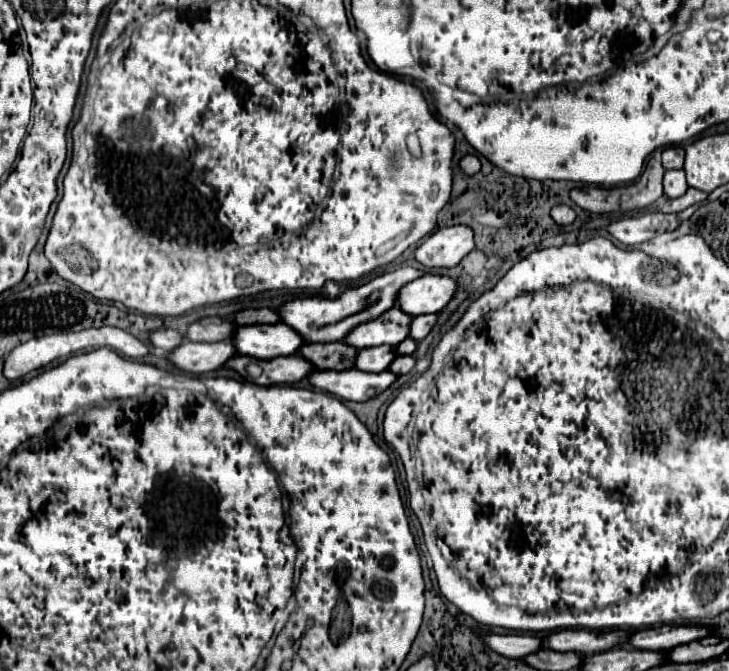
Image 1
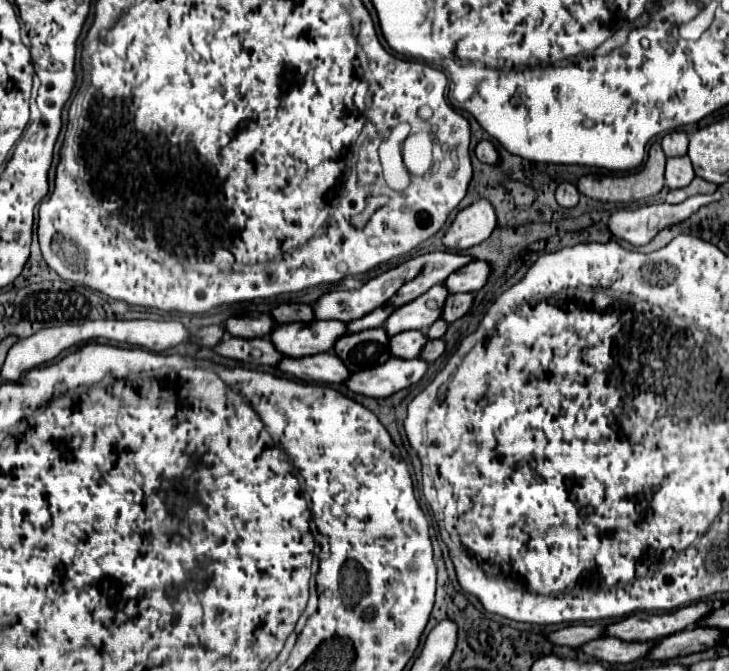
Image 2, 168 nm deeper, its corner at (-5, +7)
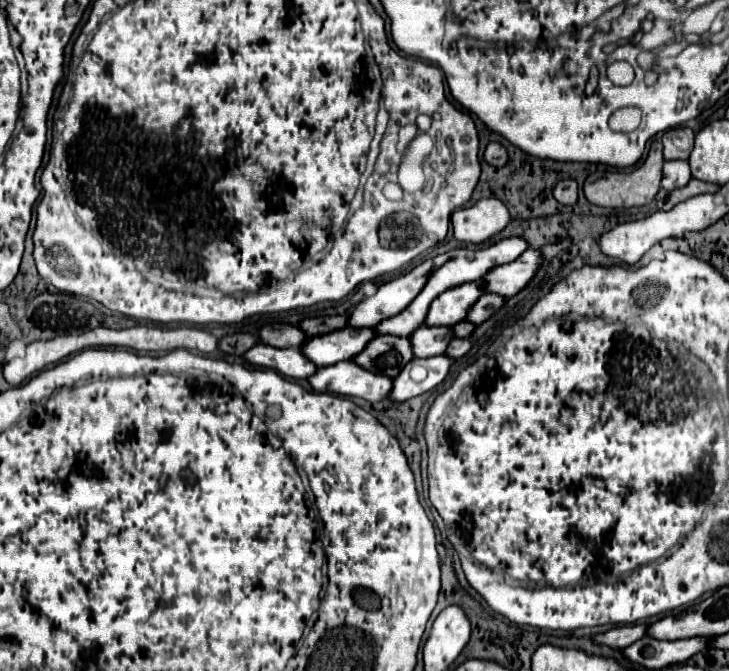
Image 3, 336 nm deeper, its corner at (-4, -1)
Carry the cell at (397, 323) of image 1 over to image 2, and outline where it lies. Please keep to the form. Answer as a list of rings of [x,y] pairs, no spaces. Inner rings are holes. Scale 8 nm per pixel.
[[[443,285],[431,287],[427,293],[419,295],[411,303],[395,309],[387,321],[383,323],[383,329],[387,335],[397,335],[401,331],[427,331],[433,321],[441,315],[441,303],[445,303],[447,291]]]

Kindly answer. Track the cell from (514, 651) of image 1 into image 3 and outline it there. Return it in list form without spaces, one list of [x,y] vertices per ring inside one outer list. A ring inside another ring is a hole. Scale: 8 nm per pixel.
[[[624,625],[624,627],[614,627],[602,635],[596,635],[596,643],[614,647],[614,649],[626,649],[632,643],[636,643],[638,639],[646,637],[648,633],[648,625]]]

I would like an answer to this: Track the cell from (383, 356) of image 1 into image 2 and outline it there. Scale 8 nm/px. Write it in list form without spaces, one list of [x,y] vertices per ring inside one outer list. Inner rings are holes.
[[[405,331],[389,337],[389,351],[399,359],[415,359],[425,343],[427,339],[423,331]]]

